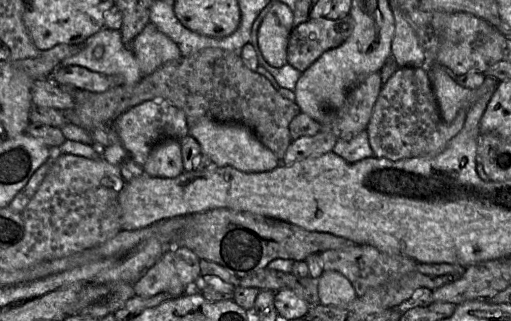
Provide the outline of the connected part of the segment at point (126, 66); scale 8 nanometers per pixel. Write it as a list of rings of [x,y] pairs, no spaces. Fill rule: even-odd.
[[[106,27],[90,36],[80,52],[62,60],[59,65],[77,65],[104,75],[121,76],[123,84],[129,86],[143,77],[132,47],[122,42],[121,31]],[[99,45],[104,47],[104,54],[95,58],[93,53]]]

